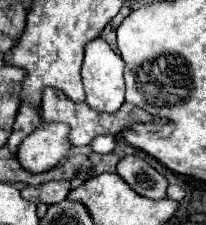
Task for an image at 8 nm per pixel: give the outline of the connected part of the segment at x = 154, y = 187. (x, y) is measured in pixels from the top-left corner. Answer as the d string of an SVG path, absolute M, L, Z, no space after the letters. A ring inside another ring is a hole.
M125 156L117 164L117 174L141 196L165 198L167 180L139 156Z

